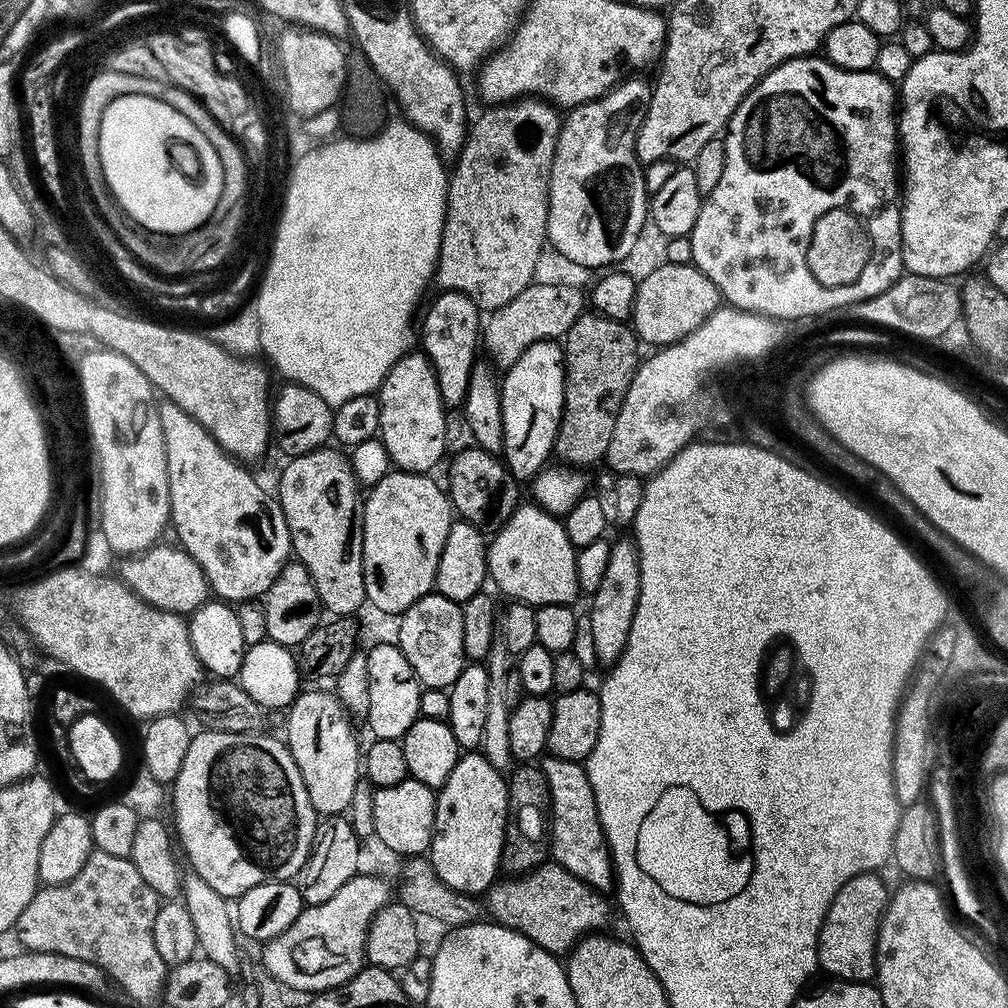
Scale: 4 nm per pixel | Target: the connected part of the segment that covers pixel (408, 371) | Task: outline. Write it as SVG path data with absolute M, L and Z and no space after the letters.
M409 350L402 359L394 362L394 366L380 383L378 399L378 439L384 444L385 452L391 460L391 467L402 472L431 473L431 468L443 458L444 447L448 444L449 413L438 390L438 378L423 351Z

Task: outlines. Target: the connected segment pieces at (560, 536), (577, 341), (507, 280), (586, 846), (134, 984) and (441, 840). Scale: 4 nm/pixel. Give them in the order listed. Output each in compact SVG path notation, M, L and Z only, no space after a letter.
M535 502L521 503L513 515L500 525L496 537L491 537L488 545L488 575L491 583L496 583L500 592L505 592L512 602L531 604L566 604L571 605L575 596L581 595L576 573L577 549L573 548L570 538L566 534L563 523L557 517L541 508Z
M588 310L580 315L570 326L564 349L564 409L560 415L560 434L556 437L554 456L561 465L587 469L587 464L596 464L608 455L608 447L616 435L616 423L620 407L628 393L630 382L634 378L642 356L636 353L638 337L627 323L602 316L595 310Z
M517 98L511 102L500 102L495 106L488 106L484 113L481 114L480 117L473 119L471 121L470 127L464 138L464 147L460 149L458 155L455 157L456 160L456 169L451 169L450 175L448 177L448 209L446 210L446 214L444 215L444 226L443 226L443 236L442 242L440 243L440 254L436 263L436 270L433 275L433 283L437 284L437 289L443 291L456 291L460 293L466 293L466 295L471 298L472 301L476 304L477 308L484 312L491 312L498 307L504 306L504 304L510 302L510 300L514 299L516 295L520 294L522 290L528 287L529 284L533 283L533 272L536 266L536 260L538 260L538 256L541 254L542 250L545 249L546 241L547 241L547 228L548 228L548 175L550 174L550 170L552 169L552 163L554 162L554 154L556 153L556 147L558 146L558 138L560 137L560 126L562 123L562 116L559 111L549 101L543 98Z
M545 755L542 767L552 795L552 815L550 817L550 856L570 874L586 882L597 892L604 894L613 887L614 869L612 856L608 853L608 843L598 818L598 806L594 790L590 786L588 769L583 763Z
M94 850L70 882L37 887L26 910L18 914L14 933L27 951L62 954L103 966L136 996L159 997L170 969L154 946L154 918L161 903L129 857Z
M472 750L461 755L459 762L450 770L450 778L446 778L444 785L436 792L436 829L432 835L432 847L430 849L430 859L438 878L446 882L455 892L461 894L484 894L496 883L498 873L501 871L500 855L504 849L504 841L508 830L508 782L503 771L496 769L490 764L487 758L479 751Z

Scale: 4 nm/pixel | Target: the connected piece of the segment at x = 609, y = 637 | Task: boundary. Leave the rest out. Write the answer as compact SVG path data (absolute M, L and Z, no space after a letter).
M635 539L611 541L610 562L598 590L591 593L592 609L588 612L588 632L592 635L592 648L605 666L619 660L630 642L630 626L634 626L634 614L640 593L640 554Z

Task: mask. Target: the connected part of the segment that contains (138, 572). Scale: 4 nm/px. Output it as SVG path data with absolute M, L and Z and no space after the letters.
M153 546L139 554L129 555L120 564L118 576L132 591L136 592L146 603L163 611L174 612L180 617L187 617L209 603L210 589L204 579L202 566L179 546L160 548Z

